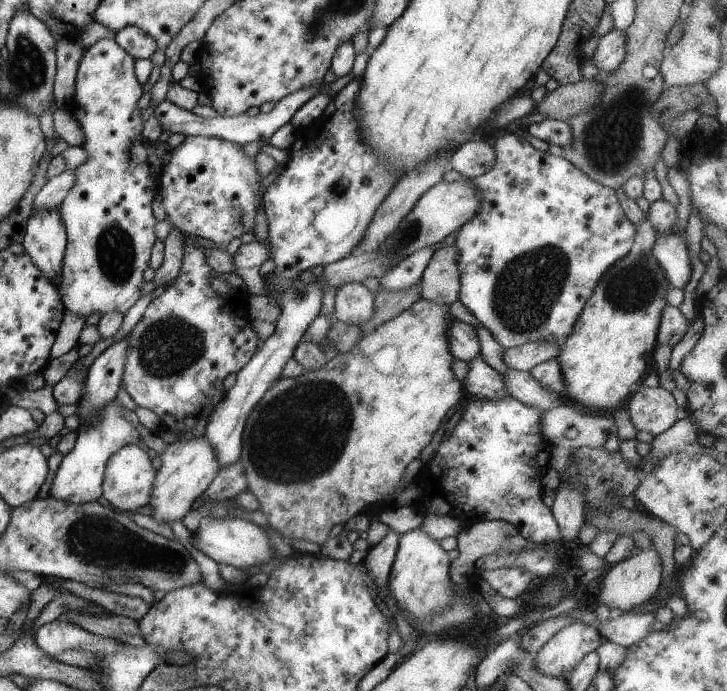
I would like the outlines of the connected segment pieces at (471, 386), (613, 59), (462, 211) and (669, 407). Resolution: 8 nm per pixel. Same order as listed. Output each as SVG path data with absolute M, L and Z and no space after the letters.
M481 356L467 364L469 366L467 376L461 382L464 390L471 396L476 396L479 400L511 397L504 385L502 374L489 367Z
M611 29L600 36L592 54L592 63L603 73L612 73L625 56L626 34L621 29Z
M471 179L445 182L431 185L415 201L413 208L402 217L399 226L372 253L381 251L384 257L395 266L415 250L443 241L443 239L467 222L478 210L480 194Z
M637 386L627 398L625 408L637 431L653 436L666 431L675 421L677 404L661 387Z

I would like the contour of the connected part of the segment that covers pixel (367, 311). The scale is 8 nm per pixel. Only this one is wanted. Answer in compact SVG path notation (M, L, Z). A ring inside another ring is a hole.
M345 283L336 287L334 318L340 323L360 325L372 317L374 294L361 283Z

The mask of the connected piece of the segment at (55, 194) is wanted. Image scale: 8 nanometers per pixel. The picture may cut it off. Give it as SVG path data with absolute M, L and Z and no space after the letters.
M63 169L57 176L47 179L47 182L37 191L32 202L32 210L48 211L57 209L63 197L69 192L75 180L75 169Z

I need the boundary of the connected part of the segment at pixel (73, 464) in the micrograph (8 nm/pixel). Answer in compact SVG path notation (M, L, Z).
M114 397L78 428L73 448L62 456L47 495L75 504L95 501L102 496L104 466L111 453L125 445L137 445L144 450L147 448L135 426L121 415L123 409L123 405Z

